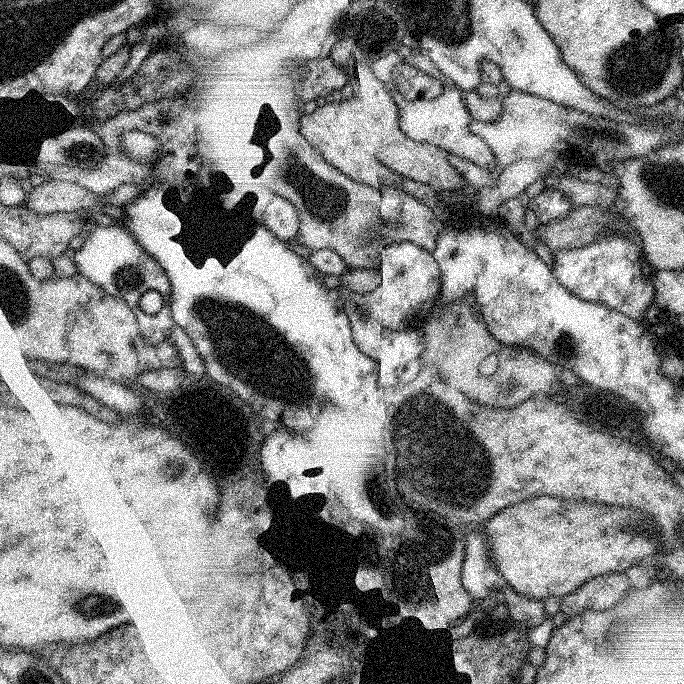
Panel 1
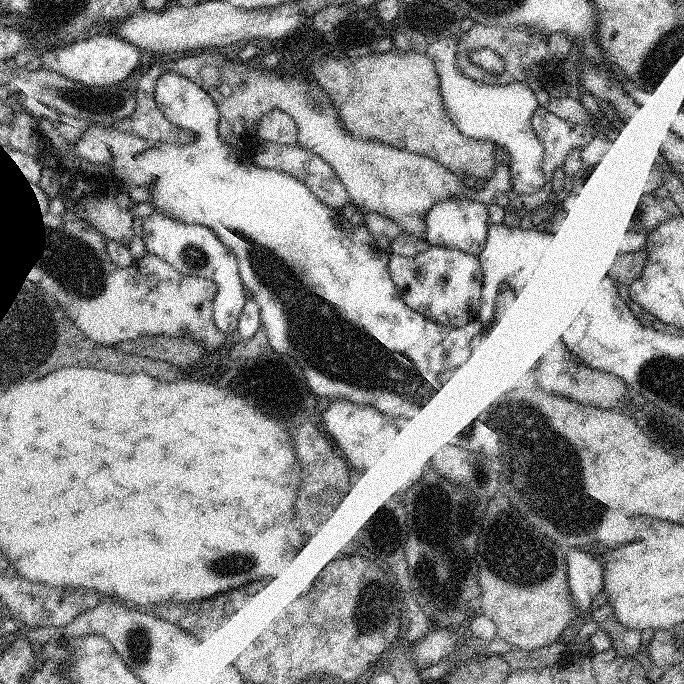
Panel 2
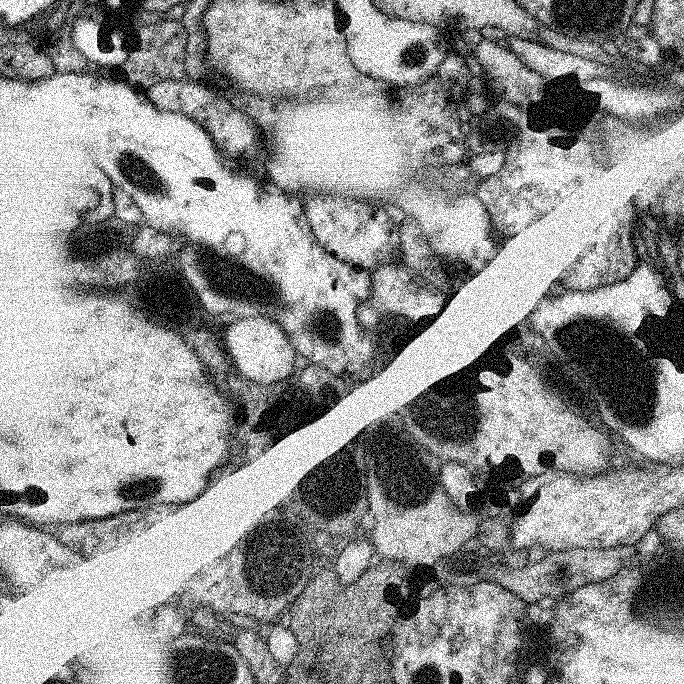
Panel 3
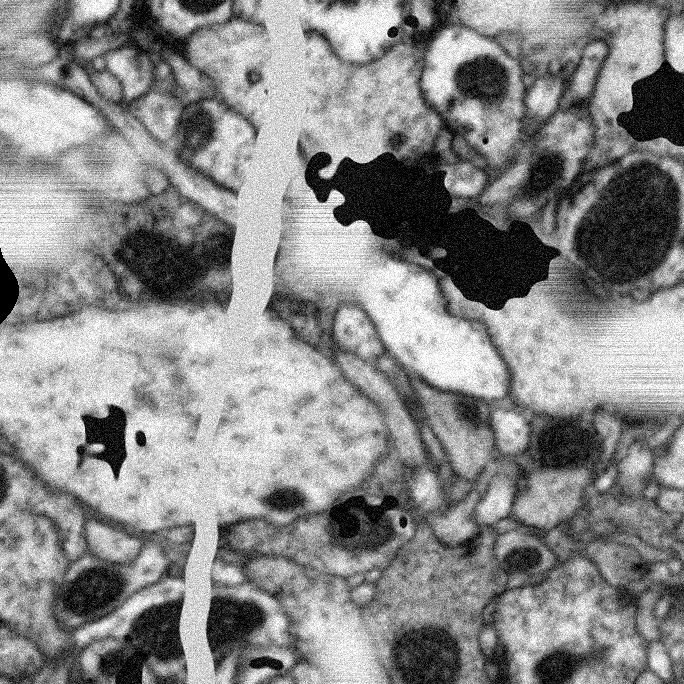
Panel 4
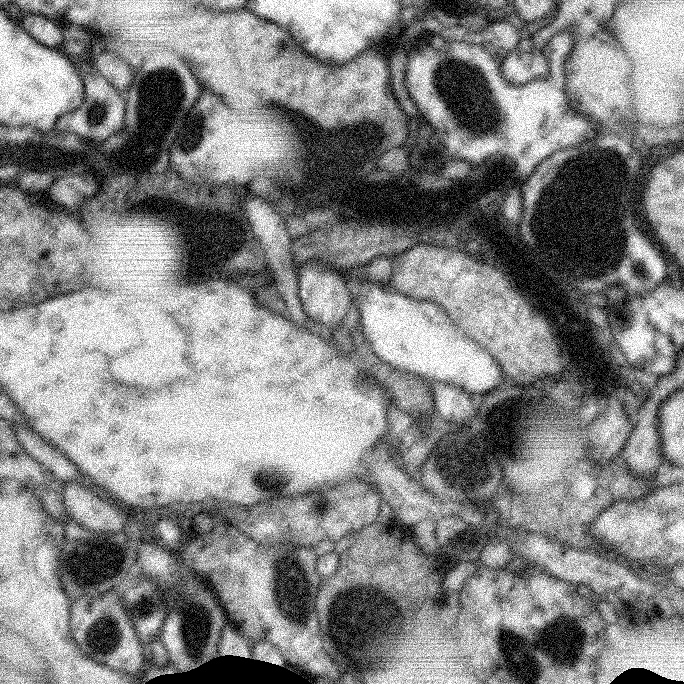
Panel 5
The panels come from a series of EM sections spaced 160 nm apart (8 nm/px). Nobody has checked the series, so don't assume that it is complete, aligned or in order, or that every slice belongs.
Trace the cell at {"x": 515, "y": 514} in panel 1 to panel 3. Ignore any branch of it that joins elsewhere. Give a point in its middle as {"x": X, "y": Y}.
{"x": 563, "y": 510}

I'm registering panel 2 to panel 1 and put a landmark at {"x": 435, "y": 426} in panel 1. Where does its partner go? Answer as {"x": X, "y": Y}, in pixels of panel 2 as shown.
{"x": 530, "y": 439}

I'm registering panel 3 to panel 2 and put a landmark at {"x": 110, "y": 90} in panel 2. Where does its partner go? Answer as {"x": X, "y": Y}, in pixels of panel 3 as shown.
{"x": 18, "y": 24}

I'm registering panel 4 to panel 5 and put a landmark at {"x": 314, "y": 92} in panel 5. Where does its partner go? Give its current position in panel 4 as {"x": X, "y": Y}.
{"x": 340, "y": 107}

